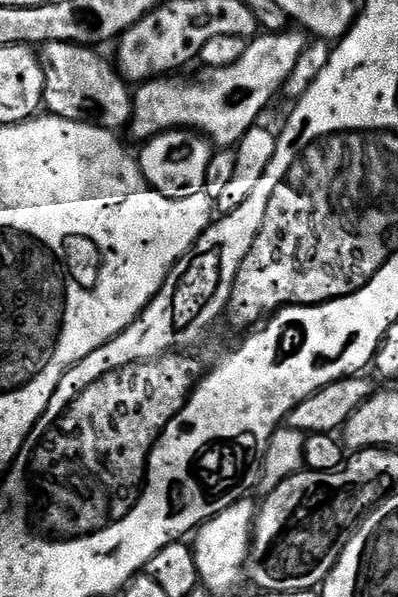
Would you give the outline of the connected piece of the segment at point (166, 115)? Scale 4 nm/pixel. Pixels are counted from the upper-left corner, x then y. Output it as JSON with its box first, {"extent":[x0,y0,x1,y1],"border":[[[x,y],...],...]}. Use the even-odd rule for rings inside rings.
{"extent":[130,29,306,148],"border":[[[300,29],[260,33],[234,65],[201,70],[197,79],[153,77],[135,88],[130,132],[139,141],[147,141],[164,131],[187,129],[207,137],[217,148],[235,148],[248,130],[261,122],[260,114],[272,98],[283,92],[305,46],[306,35]]]}

